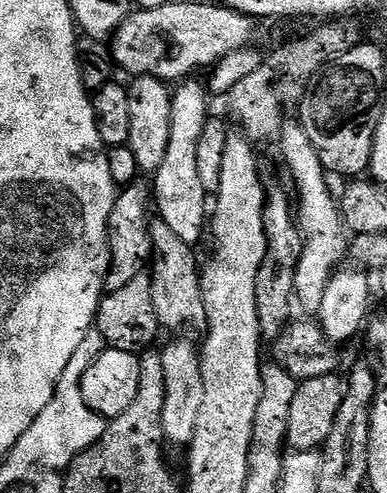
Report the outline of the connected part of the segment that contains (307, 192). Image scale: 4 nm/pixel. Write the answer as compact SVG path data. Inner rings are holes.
M290 118L283 123L280 145L282 144L282 160L294 179L296 196L296 223L302 233L302 257L294 279L294 296L310 311L317 313L320 302L324 298L324 290L328 290L328 282L335 276L337 265L348 256L348 229L342 219L339 201L330 193L328 173L316 150L312 146L312 138L303 130L297 119Z

